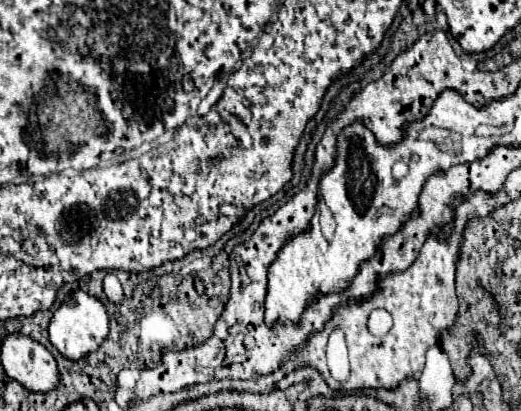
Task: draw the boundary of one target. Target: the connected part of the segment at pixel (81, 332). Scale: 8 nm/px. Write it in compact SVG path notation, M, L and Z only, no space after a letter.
M77 290L73 292L53 314L51 322L49 322L49 340L51 344L69 360L79 360L83 356L87 356L89 352L97 350L99 344L105 340L109 332L109 318L107 318L107 310L105 304L87 294L85 290Z

